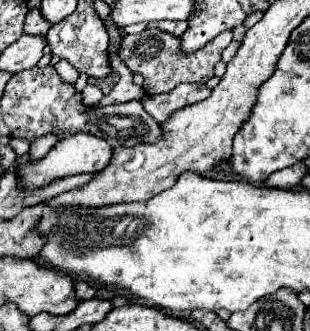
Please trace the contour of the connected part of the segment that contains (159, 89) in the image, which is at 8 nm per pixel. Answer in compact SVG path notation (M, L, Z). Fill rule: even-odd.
M147 28L135 36L123 36L121 46L119 46L119 56L129 66L131 72L143 74L145 94L155 96L155 94L167 94L177 84L183 84L183 82L205 84L209 78L213 78L213 68L221 60L221 52L229 46L231 40L233 40L233 32L227 30L227 32L221 32L219 36L215 36L211 42L207 42L197 52L185 54L185 52L181 52L181 38L179 36L171 36L159 28L155 28L155 30Z

